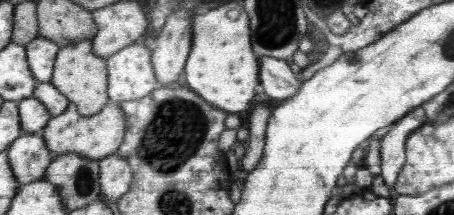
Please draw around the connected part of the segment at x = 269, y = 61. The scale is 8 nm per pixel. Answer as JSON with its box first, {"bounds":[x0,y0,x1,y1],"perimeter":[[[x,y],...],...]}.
{"bounds":[258,56,302,100],"perimeter":[[[260,56],[258,61],[260,61],[259,91],[263,98],[288,100],[300,90],[302,80],[292,72],[285,60]]]}

